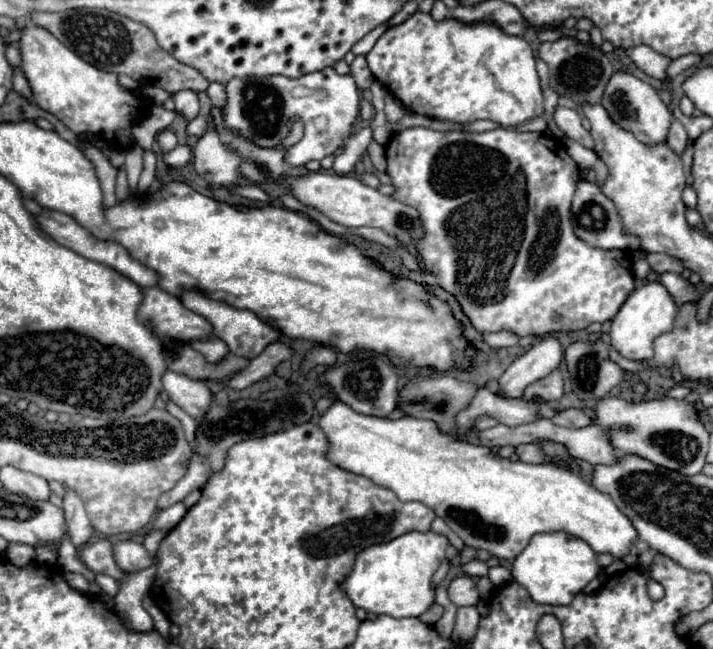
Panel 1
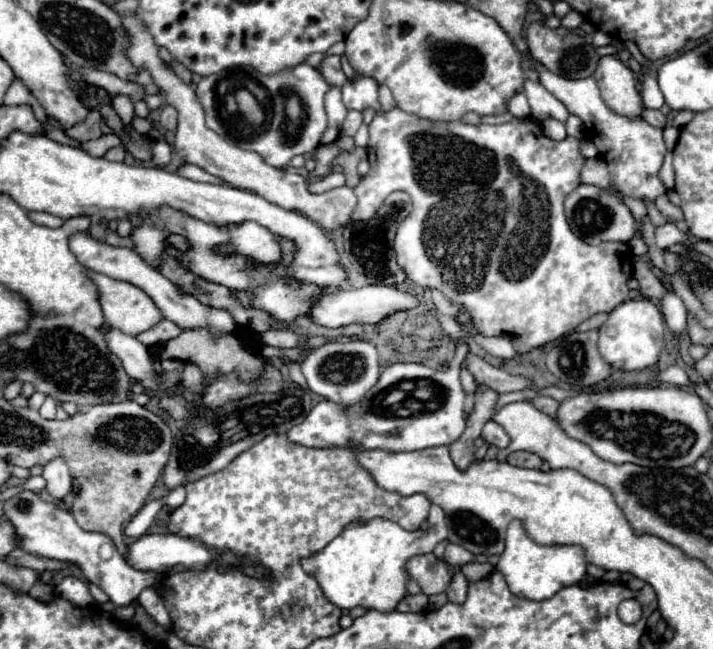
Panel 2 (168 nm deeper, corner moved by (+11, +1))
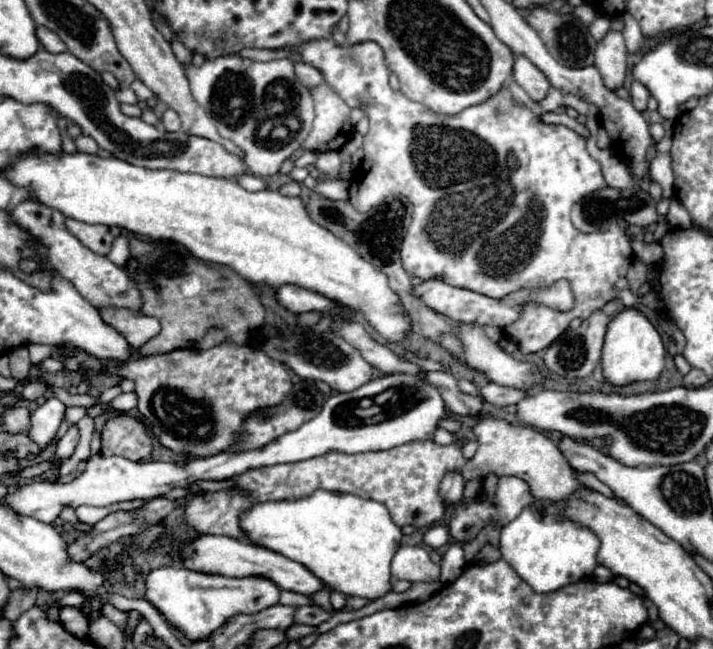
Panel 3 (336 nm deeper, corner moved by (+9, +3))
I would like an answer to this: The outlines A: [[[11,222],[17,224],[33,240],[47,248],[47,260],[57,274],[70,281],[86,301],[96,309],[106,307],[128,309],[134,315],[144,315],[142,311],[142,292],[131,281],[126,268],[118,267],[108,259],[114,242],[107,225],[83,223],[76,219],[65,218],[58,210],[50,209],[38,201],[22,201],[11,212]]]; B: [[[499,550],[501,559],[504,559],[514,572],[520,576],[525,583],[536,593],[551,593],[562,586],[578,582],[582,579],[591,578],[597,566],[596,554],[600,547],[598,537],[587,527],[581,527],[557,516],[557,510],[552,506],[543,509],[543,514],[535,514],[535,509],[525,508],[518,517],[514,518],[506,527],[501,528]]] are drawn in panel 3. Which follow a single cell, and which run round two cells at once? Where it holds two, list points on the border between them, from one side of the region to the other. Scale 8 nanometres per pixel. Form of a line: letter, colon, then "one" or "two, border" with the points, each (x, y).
A: two, border (65, 218), (63, 224), (72, 234), (97, 254), (106, 256)
B: one

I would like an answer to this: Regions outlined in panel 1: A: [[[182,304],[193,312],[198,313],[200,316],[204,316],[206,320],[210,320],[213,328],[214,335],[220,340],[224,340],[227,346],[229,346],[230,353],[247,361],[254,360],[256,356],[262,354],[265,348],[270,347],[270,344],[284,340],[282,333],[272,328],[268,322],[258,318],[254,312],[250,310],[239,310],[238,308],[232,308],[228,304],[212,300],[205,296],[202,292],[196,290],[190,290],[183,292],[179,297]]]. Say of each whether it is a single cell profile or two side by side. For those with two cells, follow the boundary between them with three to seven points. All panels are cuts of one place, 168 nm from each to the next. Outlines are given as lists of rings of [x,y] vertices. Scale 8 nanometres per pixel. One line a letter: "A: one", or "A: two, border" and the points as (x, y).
A: one

